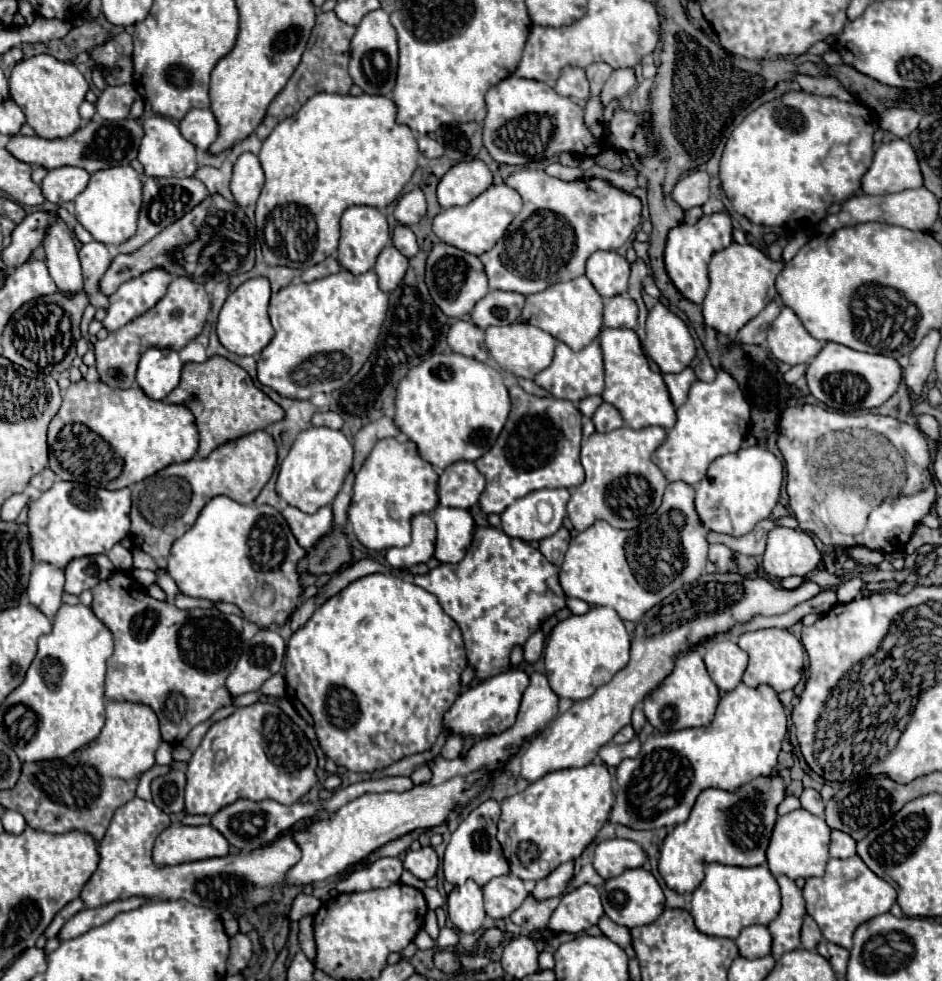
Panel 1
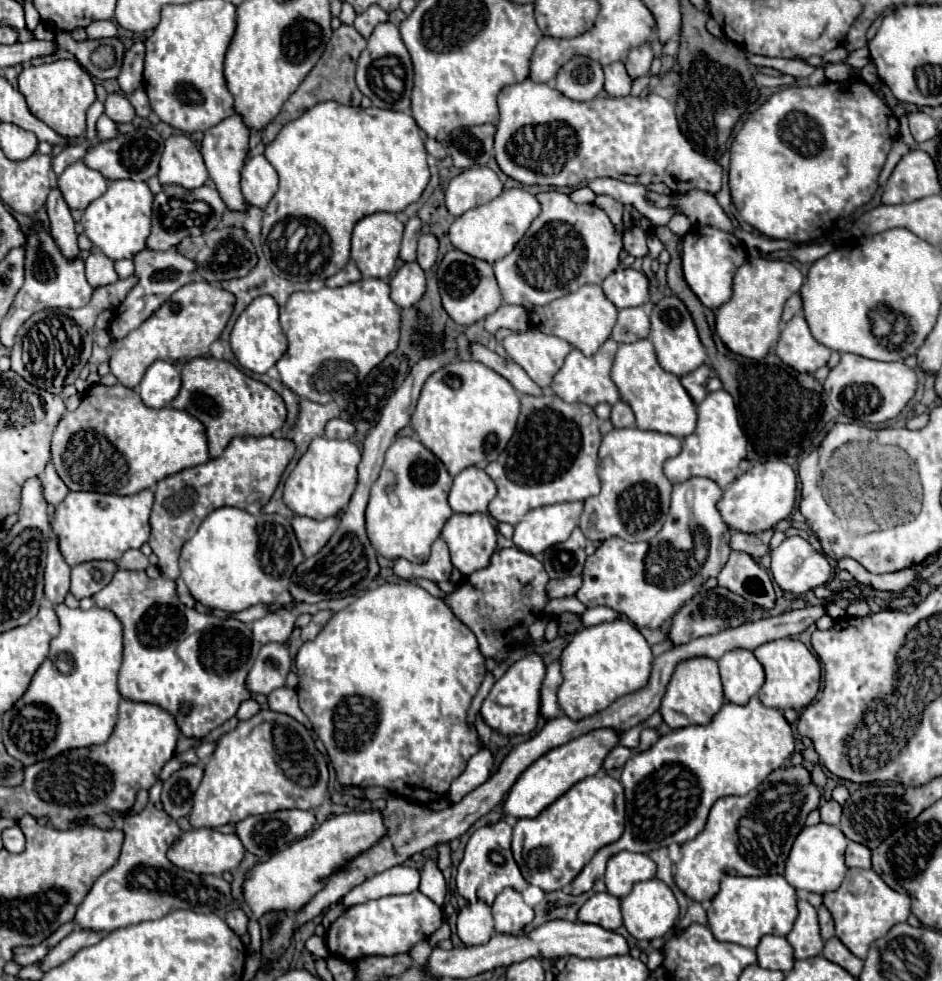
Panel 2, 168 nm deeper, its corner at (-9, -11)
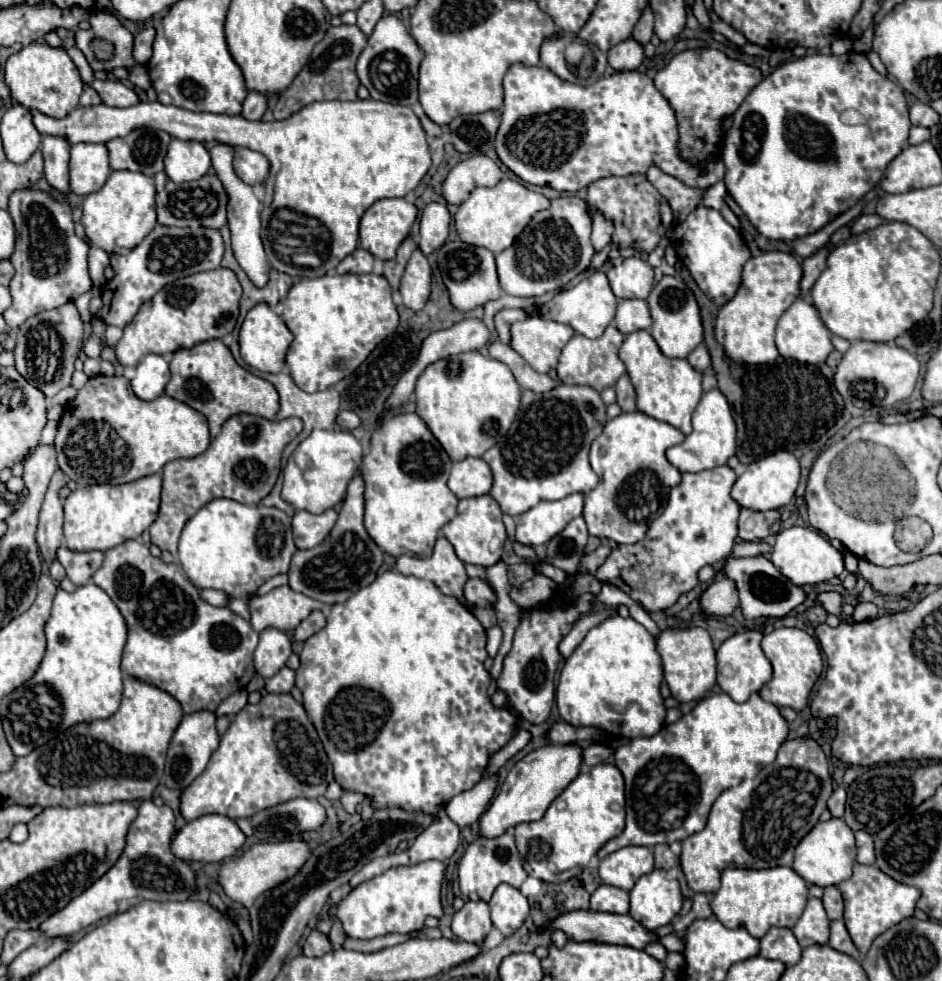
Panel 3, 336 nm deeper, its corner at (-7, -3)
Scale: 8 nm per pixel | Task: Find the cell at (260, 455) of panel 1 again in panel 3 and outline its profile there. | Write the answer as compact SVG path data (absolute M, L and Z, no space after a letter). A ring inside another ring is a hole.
M238 414L224 422L218 438L210 448L188 460L172 460L162 470L162 502L156 522L150 526L152 544L162 552L176 554L178 538L184 524L210 500L230 498L240 504L258 504L270 494L280 474L280 458L288 442L292 442L302 430L298 418L266 420L260 416Z

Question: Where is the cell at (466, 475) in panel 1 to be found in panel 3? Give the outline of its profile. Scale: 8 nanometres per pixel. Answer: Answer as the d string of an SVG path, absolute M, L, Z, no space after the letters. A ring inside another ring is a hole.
M464 458L460 462L454 462L448 478L448 488L458 498L488 494L492 488L490 466L482 458Z

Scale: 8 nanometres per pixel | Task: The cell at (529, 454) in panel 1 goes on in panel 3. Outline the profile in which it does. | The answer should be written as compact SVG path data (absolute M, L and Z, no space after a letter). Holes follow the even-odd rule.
M560 382L544 394L524 390L520 410L506 438L482 456L494 474L494 486L490 490L490 496L500 504L504 514L518 516L542 500L560 500L572 492L588 494L598 484L598 476L588 462L588 452L592 440L602 432L604 424L606 424L606 406L600 400L600 394L596 390L590 390L588 386L566 386Z

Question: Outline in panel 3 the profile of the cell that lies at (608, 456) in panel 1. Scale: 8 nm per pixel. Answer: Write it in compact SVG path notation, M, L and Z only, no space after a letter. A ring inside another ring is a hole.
M638 410L608 420L590 450L590 464L600 474L600 484L584 496L582 516L592 536L606 536L618 544L634 544L644 538L652 520L662 514L670 490L680 482L680 472L670 466L664 452L682 440L684 434L678 428Z

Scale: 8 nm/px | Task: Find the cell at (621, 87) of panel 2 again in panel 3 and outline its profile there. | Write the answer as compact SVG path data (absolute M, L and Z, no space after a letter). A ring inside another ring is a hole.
M628 38L626 42L620 42L618 46L614 46L614 50L608 52L608 64L616 72L638 70L642 62L644 62L644 50L632 38Z

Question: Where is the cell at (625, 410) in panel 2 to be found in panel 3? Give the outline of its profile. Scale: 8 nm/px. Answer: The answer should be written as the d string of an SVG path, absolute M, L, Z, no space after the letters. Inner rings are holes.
M626 374L616 382L616 404L622 408L622 412L634 412L636 410L636 394L634 386L626 378Z

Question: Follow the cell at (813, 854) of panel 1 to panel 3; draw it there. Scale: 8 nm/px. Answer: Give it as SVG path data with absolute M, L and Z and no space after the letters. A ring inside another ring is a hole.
M830 818L828 822L818 822L796 846L792 870L800 874L806 882L816 884L820 888L838 884L852 874L852 864L856 862L856 846L854 846L854 832L846 826L840 818Z

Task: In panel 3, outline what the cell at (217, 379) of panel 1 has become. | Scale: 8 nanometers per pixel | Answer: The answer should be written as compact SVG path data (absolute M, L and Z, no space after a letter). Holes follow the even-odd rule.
M206 340L192 348L174 352L170 360L172 378L166 386L166 394L188 404L190 408L202 412L210 424L210 436L220 434L222 424L236 414L254 414L266 420L274 420L280 408L280 398L276 388L252 372L238 366L232 352L220 340Z

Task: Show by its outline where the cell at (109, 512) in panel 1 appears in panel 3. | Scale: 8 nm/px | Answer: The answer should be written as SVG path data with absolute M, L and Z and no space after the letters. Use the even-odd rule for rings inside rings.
M160 474L144 476L136 482L110 486L110 484L94 484L76 488L64 500L64 538L66 546L74 552L88 550L110 550L126 540L138 538L156 518L160 506Z

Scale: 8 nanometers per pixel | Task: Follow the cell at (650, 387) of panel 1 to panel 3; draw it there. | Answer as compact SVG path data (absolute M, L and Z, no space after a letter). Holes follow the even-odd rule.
M646 330L628 334L620 346L618 356L624 362L626 374L630 376L630 382L636 390L636 408L656 420L672 424L684 434L690 434L690 416L702 398L702 374L696 372L688 360L666 358Z

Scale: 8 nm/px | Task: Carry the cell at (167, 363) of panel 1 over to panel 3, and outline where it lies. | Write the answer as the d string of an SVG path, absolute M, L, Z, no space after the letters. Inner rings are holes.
M148 354L140 360L134 370L132 390L140 400L156 400L164 394L164 388L170 380L170 366L164 356Z

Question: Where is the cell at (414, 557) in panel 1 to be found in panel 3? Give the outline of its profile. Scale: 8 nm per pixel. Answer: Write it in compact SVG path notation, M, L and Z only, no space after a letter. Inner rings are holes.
M438 536L434 552L428 558L416 558L408 554L398 556L396 570L406 576L430 580L448 596L456 596L458 600L464 598L462 586L466 582L466 570L464 564L454 554L452 544L444 536Z

